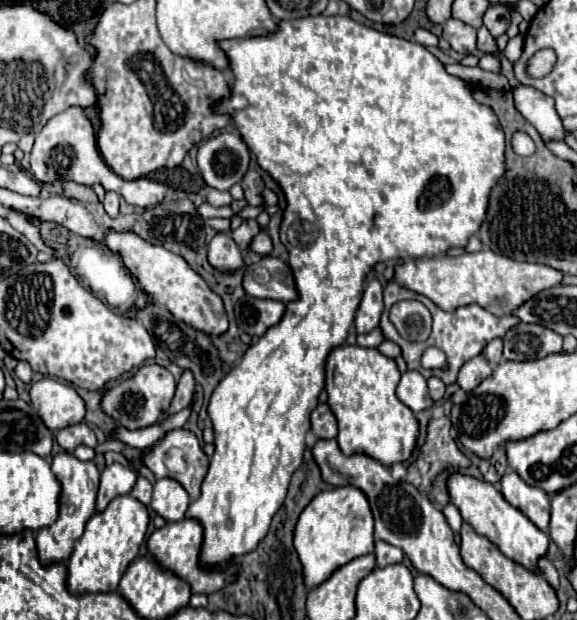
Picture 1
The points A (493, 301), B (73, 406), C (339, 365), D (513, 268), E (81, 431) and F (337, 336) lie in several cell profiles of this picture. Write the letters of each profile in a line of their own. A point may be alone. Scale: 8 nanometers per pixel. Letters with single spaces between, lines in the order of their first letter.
A D
B
C
E
F

